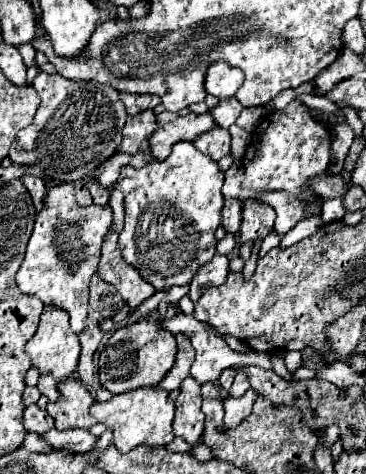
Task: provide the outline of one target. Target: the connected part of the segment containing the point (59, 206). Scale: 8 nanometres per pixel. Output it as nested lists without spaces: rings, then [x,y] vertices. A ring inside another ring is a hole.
[[[58,184],[44,196],[44,208],[36,216],[36,226],[30,236],[24,264],[18,270],[16,284],[24,294],[38,296],[46,306],[60,306],[70,314],[70,324],[76,334],[86,324],[88,284],[98,270],[102,240],[110,228],[112,210],[102,206],[78,206],[74,184]]]

